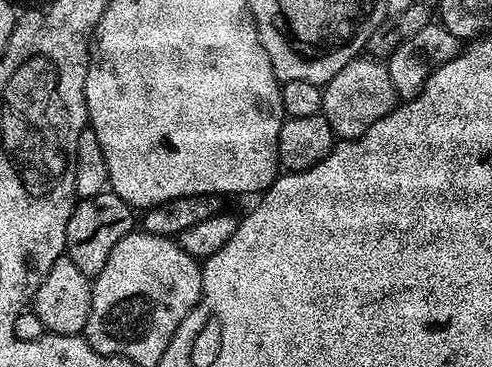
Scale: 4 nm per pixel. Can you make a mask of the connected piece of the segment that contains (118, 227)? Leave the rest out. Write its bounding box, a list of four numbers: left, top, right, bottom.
[66,192,136,279]

